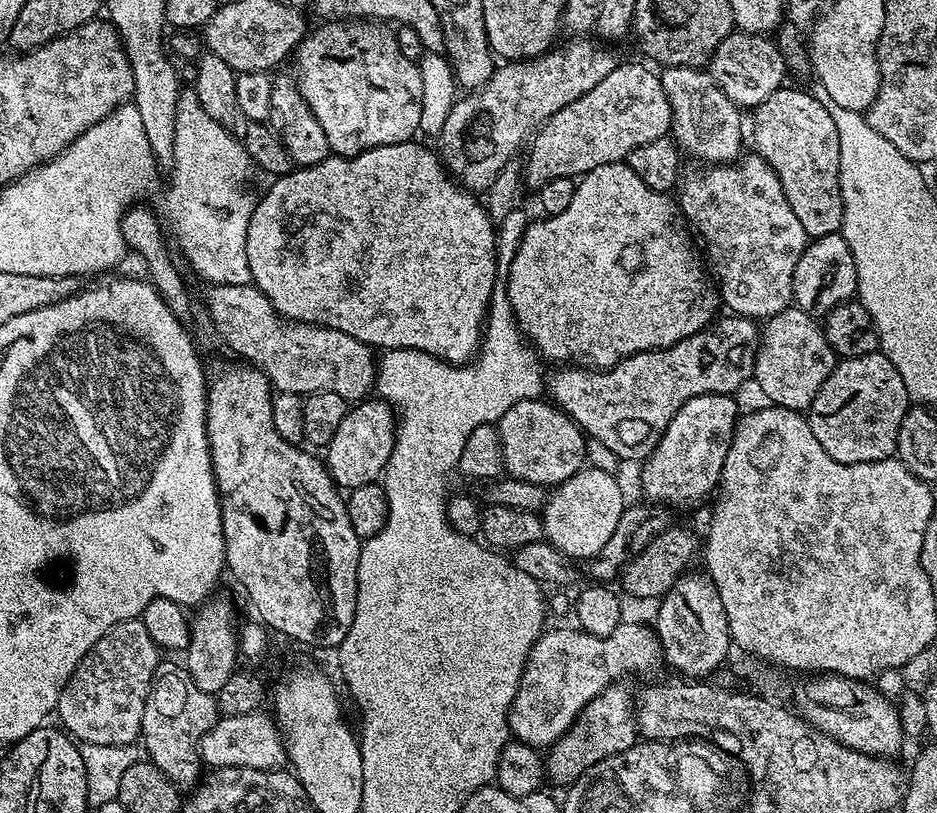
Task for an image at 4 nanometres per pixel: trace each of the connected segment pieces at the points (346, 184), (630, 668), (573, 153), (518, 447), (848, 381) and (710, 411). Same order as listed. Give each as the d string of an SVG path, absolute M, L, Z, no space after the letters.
M416 143L378 146L351 158L332 154L314 166L297 167L284 176L275 177L271 181L268 193L257 199L250 214L250 226L246 230L246 258L250 262L251 283L264 291L266 298L270 298L274 310L286 320L299 320L302 324L321 324L324 328L342 330L342 334L350 334L355 340L361 340L374 350L413 348L429 352L446 364L464 366L477 355L482 343L482 329L486 324L488 306L492 303L492 291L498 282L497 229L488 216L485 205L448 175L448 170L441 164L439 155L431 147L423 148Z
M622 622L614 634L595 636L586 634L580 629L566 629L555 626L541 631L539 638L528 651L528 661L520 679L518 690L514 694L514 702L508 711L508 730L515 739L537 750L547 749L556 740L568 733L569 728L576 723L576 717L581 710L595 698L598 693L610 685L623 681L623 676L648 676L661 667L665 667L664 647L660 645L660 638L655 627L644 624L628 624Z
M617 63L616 68L610 70L610 74L606 74L598 86L594 86L594 90L586 90L582 98L574 98L570 106L562 106L562 110L540 125L530 141L533 156L529 160L527 158L523 165L523 183L529 189L532 187L532 190L538 190L554 178L579 178L598 166L627 161L634 146L643 146L646 142L654 142L654 138L671 133L672 111L666 90L662 90L659 75L655 71L652 73L647 63L644 64Z
M543 399L518 402L510 406L506 414L502 414L498 427L504 455L504 472L514 478L545 486L557 486L570 479L585 463L584 433L572 421L571 416L567 416L551 402Z
M877 350L861 356L845 356L837 363L835 370L822 382L818 394L814 394L814 402L806 410L808 425L812 436L818 438L822 450L843 464L857 464L871 460L890 460L896 456L898 430L902 426L902 418L910 407L906 382L902 382L902 374L894 370L894 362L886 358L883 351Z
M707 392L701 396L690 398L680 407L678 414L674 414L670 426L666 426L666 434L662 434L658 446L654 446L654 450L642 464L644 473L640 476L640 484L644 487L645 494L648 495L645 497L651 503L667 506L672 510L688 508L691 504L706 499L708 495L711 497L717 491L722 466L726 462L726 454L730 450L732 439L736 433L738 419L736 399L737 397L732 394Z

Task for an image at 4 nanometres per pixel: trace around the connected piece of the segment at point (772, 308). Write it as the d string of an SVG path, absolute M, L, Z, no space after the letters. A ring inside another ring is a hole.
M755 154L741 155L731 164L696 167L700 168L687 169L680 177L678 207L698 240L700 235L723 307L757 322L786 310L792 304L794 266L810 238L790 210L778 174Z

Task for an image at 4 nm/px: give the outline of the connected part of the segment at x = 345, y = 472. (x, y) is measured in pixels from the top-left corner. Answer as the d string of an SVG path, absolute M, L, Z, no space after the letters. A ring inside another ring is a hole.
M365 398L349 407L342 422L338 422L338 430L334 430L334 438L330 438L326 449L326 467L337 488L351 490L381 479L396 441L397 423L398 417L392 405L385 400Z

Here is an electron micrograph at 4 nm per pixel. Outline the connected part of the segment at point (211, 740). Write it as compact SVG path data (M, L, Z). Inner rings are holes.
M257 710L250 714L220 716L214 727L200 740L201 761L212 770L217 768L279 769L286 760L284 737L279 724L267 711L265 712Z

